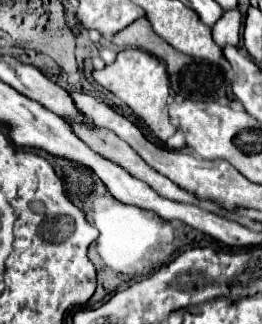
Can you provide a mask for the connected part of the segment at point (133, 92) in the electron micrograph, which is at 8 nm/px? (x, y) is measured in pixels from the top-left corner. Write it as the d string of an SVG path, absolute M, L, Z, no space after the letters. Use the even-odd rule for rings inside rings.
M126 48L118 54L118 58L110 66L102 70L94 70L92 76L100 86L108 88L124 104L128 104L162 142L166 142L176 132L176 128L170 124L170 118L168 118L168 94L170 94L168 74L164 64L156 56L138 48Z

